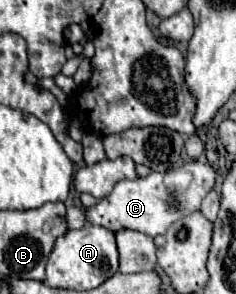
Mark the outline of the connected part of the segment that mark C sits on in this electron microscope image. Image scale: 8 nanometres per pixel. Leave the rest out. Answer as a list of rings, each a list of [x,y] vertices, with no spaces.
[[[189,161],[183,167],[171,171],[171,179],[167,177],[167,185],[165,177],[167,177],[165,173],[151,173],[143,179],[137,177],[137,179],[119,181],[107,197],[97,201],[97,205],[83,209],[87,223],[101,225],[113,233],[119,233],[123,229],[133,229],[157,237],[163,235],[175,221],[179,221],[179,217],[187,217],[187,213],[199,211],[203,197],[215,185],[213,167],[201,161]]]

